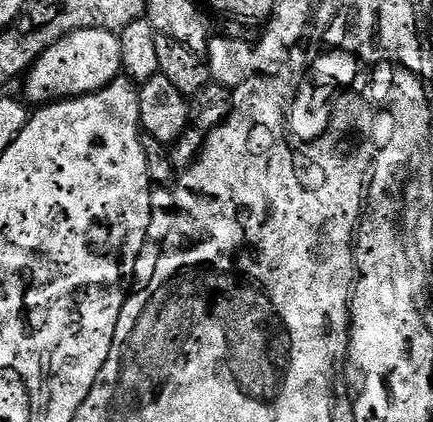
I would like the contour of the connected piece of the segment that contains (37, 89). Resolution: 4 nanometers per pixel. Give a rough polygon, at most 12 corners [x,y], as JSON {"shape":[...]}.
{"shape":[[82,29],[28,68],[47,105],[101,91],[121,74],[117,32]]}

